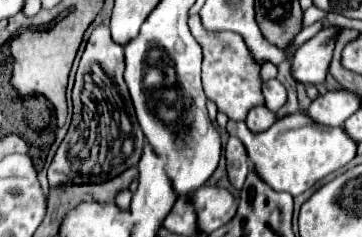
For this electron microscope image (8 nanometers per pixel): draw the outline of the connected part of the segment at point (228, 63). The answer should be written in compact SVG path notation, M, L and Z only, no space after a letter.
M199 16L189 18L189 30L193 38L203 48L203 90L209 100L217 104L221 112L225 112L231 120L245 120L249 108L265 106L265 98L261 94L261 80L259 80L259 66L253 64L253 58L243 42L241 36L233 32L217 32L209 34L203 26Z

